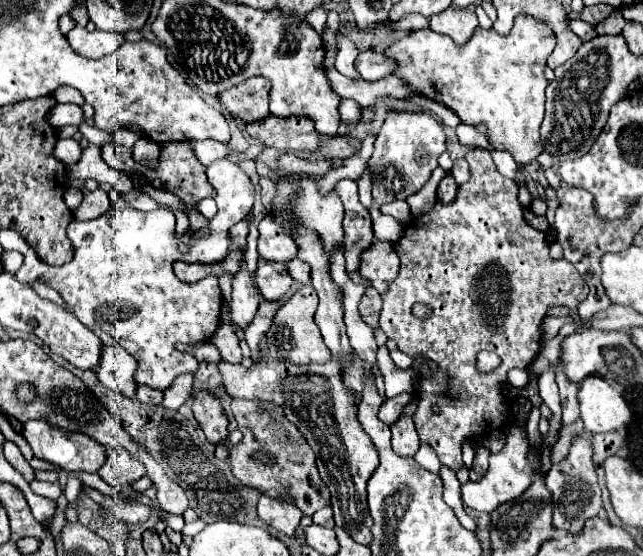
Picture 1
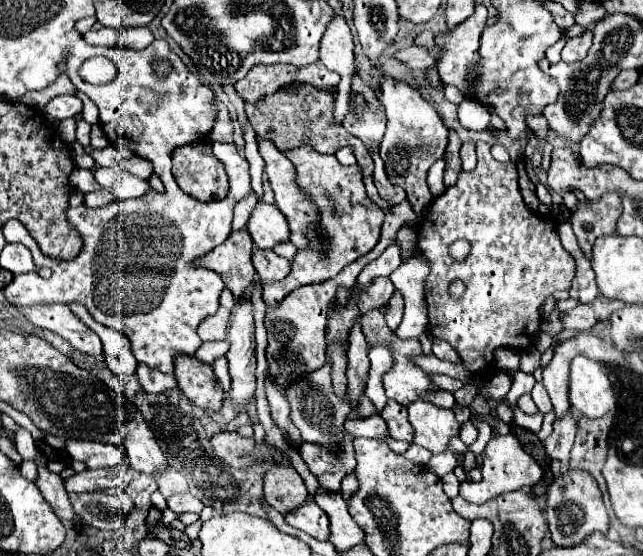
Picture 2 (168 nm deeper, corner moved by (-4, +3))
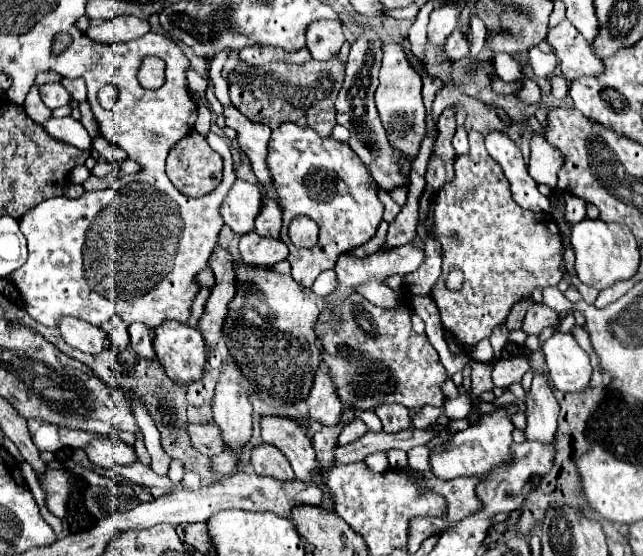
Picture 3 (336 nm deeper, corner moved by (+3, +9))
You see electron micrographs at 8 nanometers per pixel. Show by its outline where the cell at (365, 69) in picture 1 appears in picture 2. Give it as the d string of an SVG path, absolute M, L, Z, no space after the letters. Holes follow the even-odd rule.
M409 47L409 49L397 51L393 57L397 61L409 65L413 71L421 71L421 69L435 67L437 57L439 57L439 47L435 47L433 51L425 51L425 49L419 49L419 47Z

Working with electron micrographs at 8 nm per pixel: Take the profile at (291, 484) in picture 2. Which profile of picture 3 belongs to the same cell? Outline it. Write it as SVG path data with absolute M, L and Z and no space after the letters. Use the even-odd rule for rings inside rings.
M260 443L252 449L252 467L256 475L268 475L280 481L294 479L294 471L286 455L278 447L272 447L270 443Z

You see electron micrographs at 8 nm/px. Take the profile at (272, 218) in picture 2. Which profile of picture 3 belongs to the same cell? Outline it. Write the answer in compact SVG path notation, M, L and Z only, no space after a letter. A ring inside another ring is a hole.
M236 179L228 191L224 203L220 205L220 215L224 223L236 233L244 235L254 231L254 219L260 211L260 191L254 183Z

